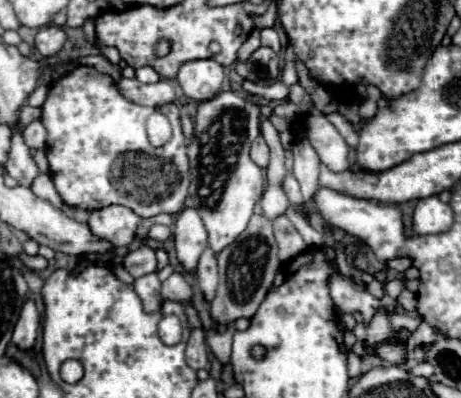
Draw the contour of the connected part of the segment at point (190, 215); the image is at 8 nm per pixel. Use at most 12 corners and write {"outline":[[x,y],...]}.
{"outline":[[195,209],[175,221],[179,263],[193,273],[207,247],[207,231]]}

